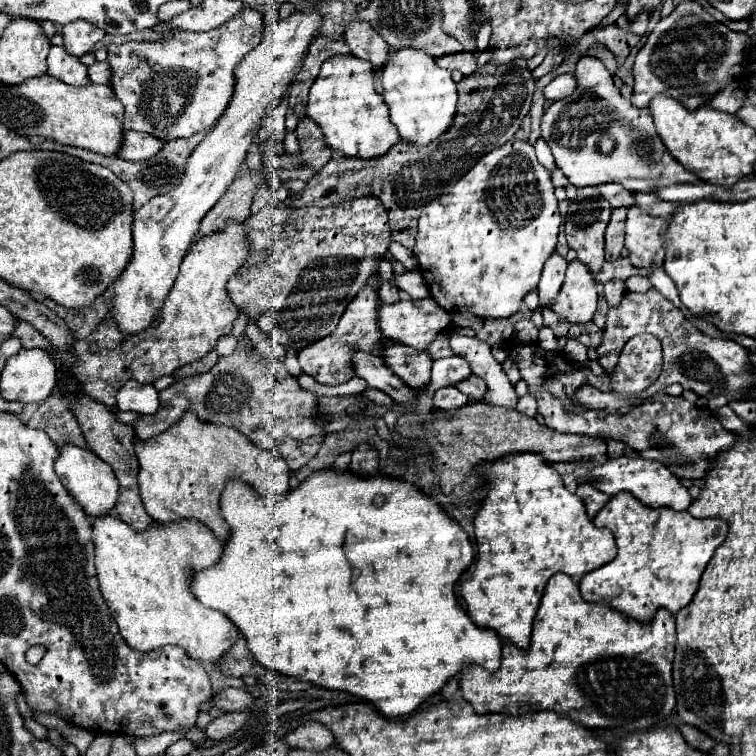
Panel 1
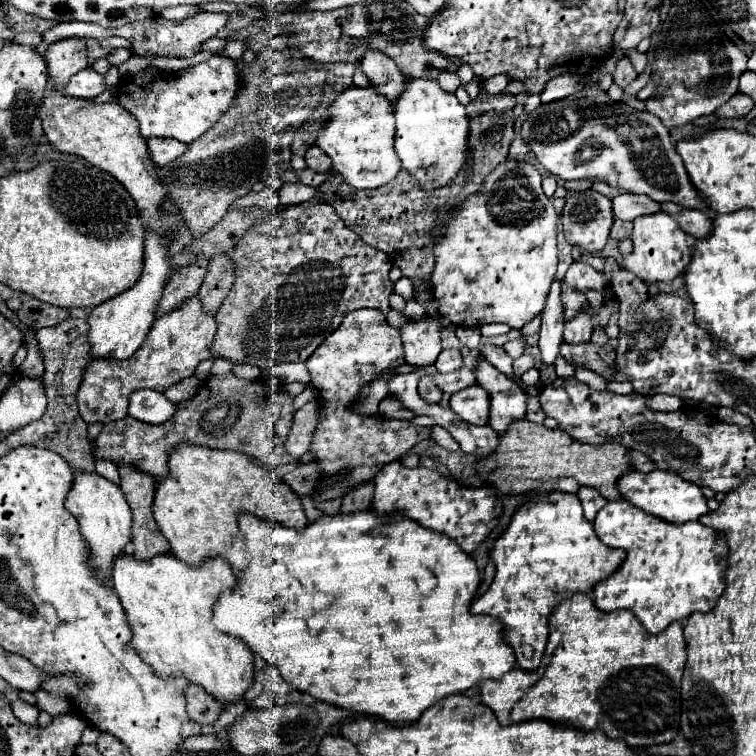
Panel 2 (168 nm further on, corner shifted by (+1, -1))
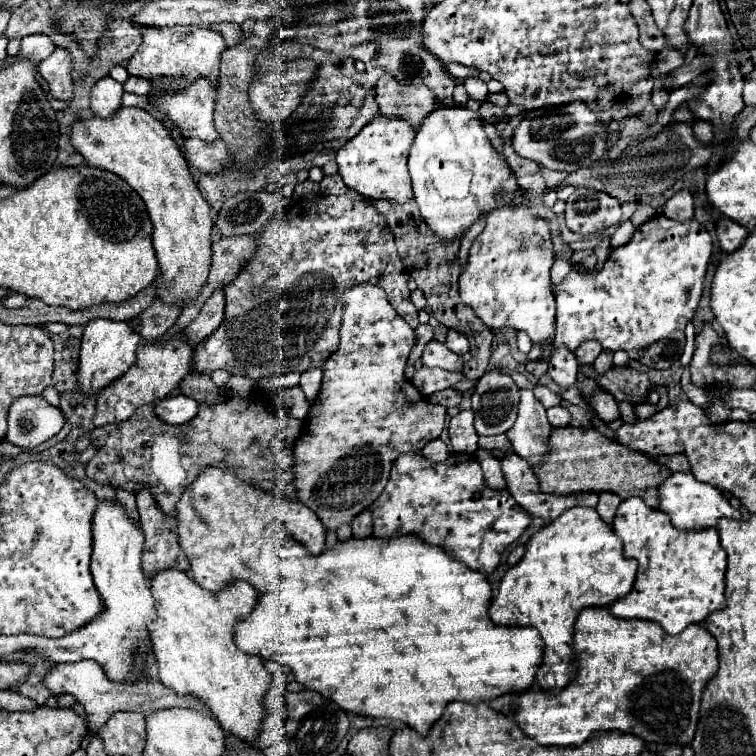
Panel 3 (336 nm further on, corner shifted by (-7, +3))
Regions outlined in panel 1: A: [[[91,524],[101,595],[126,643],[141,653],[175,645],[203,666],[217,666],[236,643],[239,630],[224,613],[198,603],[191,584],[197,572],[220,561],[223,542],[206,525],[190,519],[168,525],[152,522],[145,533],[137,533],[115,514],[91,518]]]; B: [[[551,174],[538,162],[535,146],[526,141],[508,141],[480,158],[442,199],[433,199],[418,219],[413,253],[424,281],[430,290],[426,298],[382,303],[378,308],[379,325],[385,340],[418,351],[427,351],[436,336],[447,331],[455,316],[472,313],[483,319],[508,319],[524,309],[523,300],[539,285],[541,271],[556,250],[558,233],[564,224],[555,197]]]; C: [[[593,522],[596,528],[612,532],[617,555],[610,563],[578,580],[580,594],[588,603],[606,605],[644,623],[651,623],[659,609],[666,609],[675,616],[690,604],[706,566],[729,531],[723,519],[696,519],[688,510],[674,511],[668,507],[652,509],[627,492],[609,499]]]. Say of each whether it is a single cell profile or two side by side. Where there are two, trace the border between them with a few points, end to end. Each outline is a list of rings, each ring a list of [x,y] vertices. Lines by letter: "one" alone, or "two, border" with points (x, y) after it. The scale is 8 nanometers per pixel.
A: one
B: two, border (430, 296), (442, 307), (454, 316)
C: one

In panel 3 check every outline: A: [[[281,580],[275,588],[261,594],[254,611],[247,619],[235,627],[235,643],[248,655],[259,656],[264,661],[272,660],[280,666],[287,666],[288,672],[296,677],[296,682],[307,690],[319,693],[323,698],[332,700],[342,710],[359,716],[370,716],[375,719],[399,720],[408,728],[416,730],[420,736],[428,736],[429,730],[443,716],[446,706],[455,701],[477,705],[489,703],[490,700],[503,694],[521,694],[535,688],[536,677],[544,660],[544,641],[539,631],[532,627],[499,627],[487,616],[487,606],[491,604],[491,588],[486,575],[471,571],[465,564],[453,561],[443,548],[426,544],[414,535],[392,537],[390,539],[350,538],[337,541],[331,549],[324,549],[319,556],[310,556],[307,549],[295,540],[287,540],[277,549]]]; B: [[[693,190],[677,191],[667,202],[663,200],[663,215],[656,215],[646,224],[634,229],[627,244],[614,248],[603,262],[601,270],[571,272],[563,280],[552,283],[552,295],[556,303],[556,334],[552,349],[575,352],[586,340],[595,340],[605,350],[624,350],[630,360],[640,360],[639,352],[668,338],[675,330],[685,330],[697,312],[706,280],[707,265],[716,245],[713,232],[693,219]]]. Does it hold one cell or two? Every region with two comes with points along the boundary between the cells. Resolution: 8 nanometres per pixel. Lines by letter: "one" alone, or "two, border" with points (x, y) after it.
A: one
B: two, border (663, 215), (682, 222), (692, 219)

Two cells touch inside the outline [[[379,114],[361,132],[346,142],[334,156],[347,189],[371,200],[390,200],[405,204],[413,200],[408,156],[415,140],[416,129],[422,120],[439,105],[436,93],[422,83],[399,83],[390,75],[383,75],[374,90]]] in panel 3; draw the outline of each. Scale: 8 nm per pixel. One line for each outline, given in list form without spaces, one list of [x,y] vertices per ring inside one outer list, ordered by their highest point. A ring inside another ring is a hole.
[[[383,75],[374,90],[379,113],[387,119],[401,119],[419,129],[422,120],[439,105],[436,93],[422,83],[399,83],[390,75]]]
[[[378,114],[361,132],[346,142],[334,156],[347,189],[371,200],[390,200],[405,204],[413,200],[411,179],[408,171],[408,156],[415,140],[416,129],[410,122],[387,119]]]

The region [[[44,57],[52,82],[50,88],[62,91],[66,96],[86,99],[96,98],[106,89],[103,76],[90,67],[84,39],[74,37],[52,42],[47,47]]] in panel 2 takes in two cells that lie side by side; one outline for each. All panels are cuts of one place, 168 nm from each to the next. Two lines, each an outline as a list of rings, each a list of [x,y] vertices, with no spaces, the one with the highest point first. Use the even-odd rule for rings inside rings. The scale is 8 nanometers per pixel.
[[[64,38],[52,42],[45,52],[51,79],[50,88],[62,91],[73,74],[90,67],[84,39]]]
[[[88,67],[77,72],[77,74],[73,74],[64,85],[63,92],[66,96],[93,99],[105,89],[103,76],[95,72],[93,68]]]

